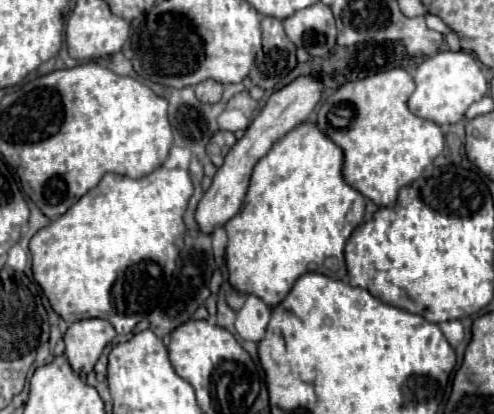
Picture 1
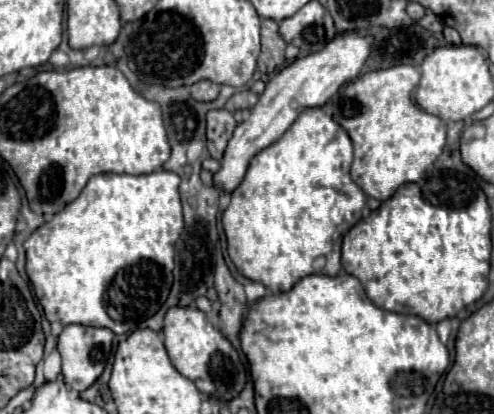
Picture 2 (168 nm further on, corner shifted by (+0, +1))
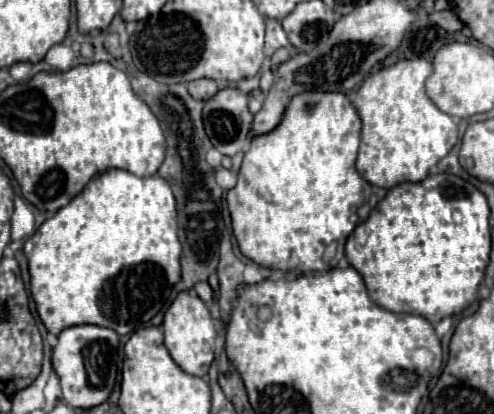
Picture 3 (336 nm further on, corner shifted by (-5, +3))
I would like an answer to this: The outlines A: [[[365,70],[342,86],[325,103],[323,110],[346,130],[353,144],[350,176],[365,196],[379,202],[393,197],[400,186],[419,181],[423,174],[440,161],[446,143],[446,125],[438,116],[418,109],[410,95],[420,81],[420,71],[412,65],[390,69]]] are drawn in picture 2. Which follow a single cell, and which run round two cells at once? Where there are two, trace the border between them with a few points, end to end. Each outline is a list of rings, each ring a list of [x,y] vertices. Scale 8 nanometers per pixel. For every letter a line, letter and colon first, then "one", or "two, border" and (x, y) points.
A: one

